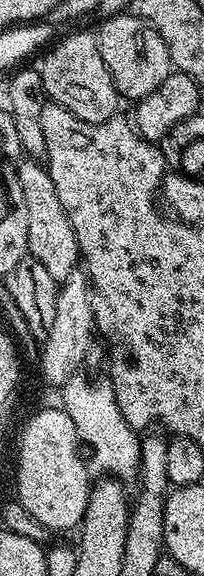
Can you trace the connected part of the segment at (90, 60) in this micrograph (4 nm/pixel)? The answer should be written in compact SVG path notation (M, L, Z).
M75 31L56 47L47 49L42 52L43 60L37 63L44 96L86 123L104 123L106 119L116 118L121 96L113 85L113 77L109 77L109 69L105 69L105 61L101 61L95 31Z

